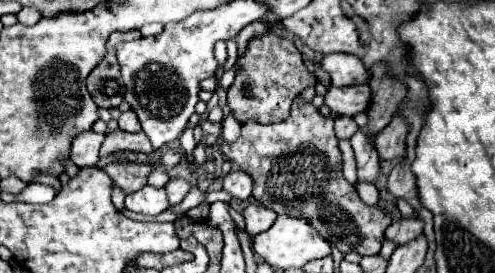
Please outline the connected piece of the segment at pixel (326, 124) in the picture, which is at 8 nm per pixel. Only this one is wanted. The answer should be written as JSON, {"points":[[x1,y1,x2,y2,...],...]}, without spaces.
{"points":[[294,101,288,119,272,125,260,125,256,121,248,121,242,125,242,135,232,145,224,143,222,153,228,161,232,161,238,169,248,173,254,181,252,197,272,209,278,215,300,217,306,219,324,239,332,241,330,245,338,247,342,253,356,251,360,255,378,255,384,239,384,229,390,225,390,215,382,207,370,207,360,197,354,185,350,185,342,177,342,153,338,149,338,139,334,135,332,119,322,117,312,103]]}

